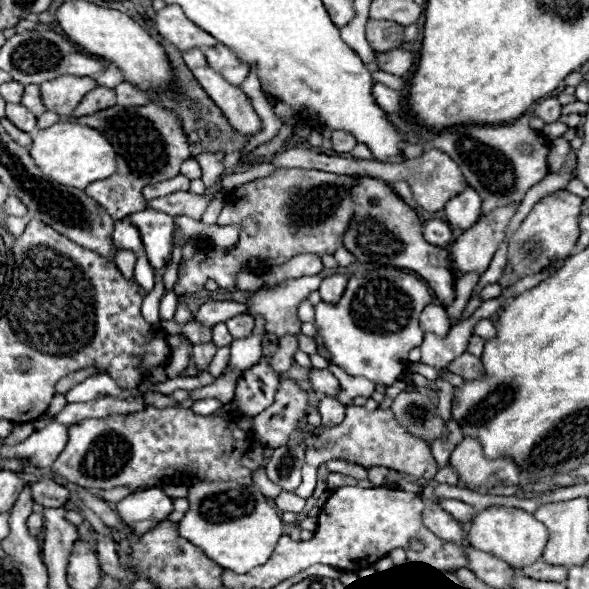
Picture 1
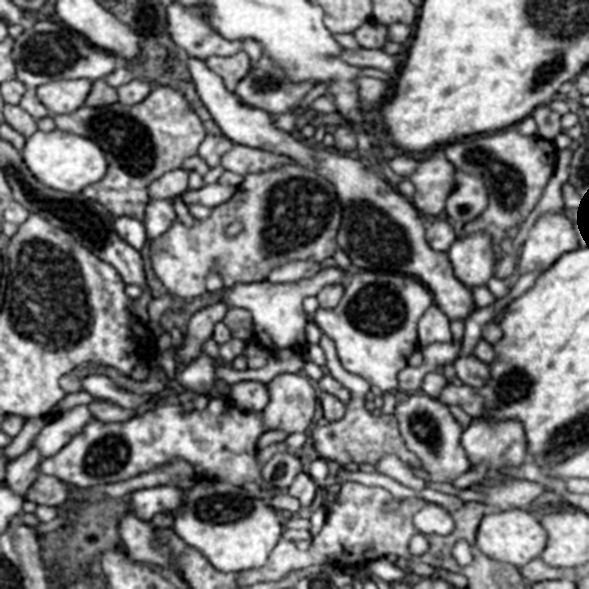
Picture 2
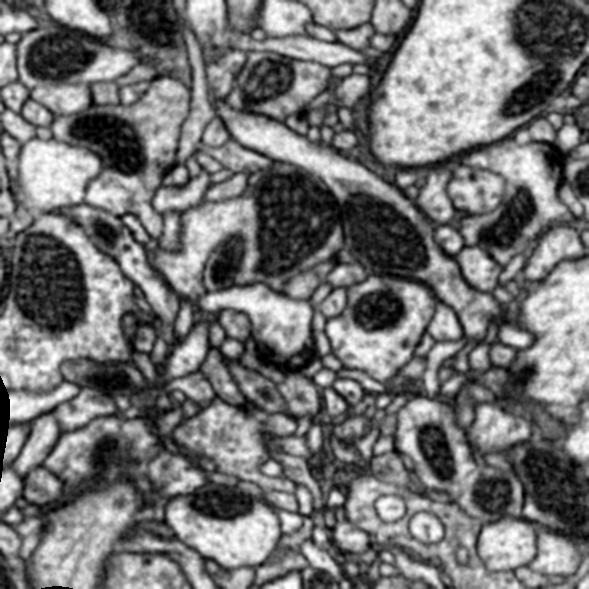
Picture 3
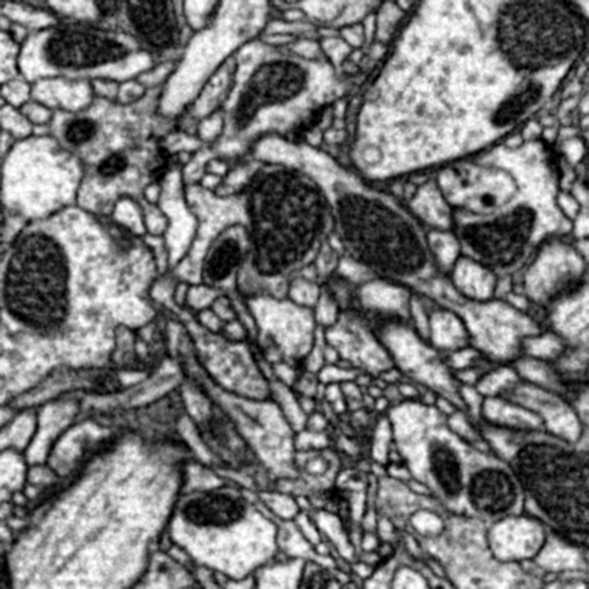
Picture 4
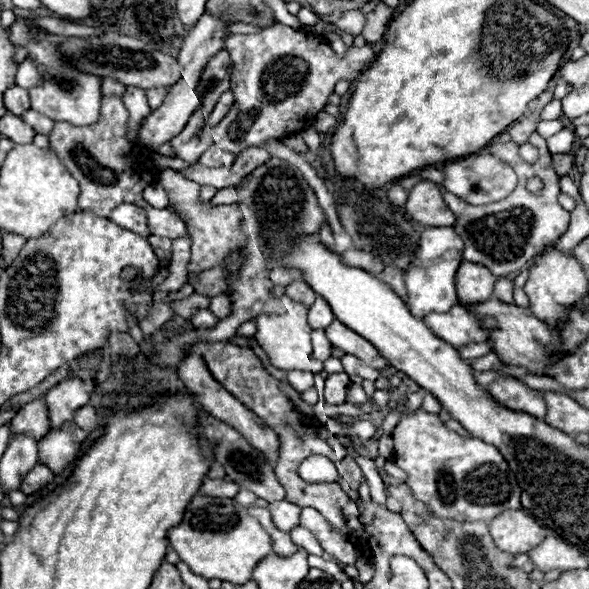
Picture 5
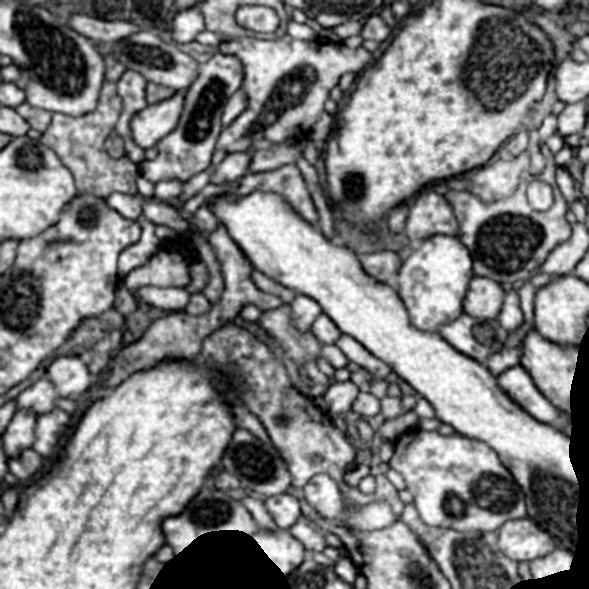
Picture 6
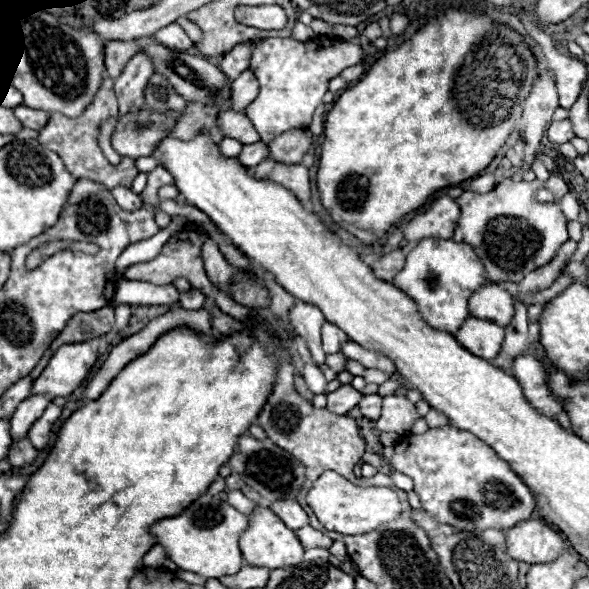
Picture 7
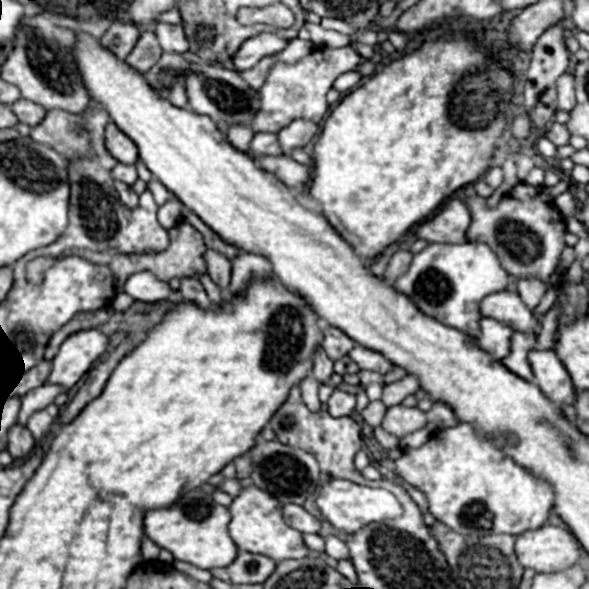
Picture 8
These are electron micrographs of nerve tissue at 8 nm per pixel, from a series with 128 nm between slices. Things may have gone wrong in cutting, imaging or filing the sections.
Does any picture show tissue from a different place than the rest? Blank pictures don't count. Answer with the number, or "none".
none

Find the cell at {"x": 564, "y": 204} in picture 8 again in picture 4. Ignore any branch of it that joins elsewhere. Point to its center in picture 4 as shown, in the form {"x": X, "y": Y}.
{"x": 573, "y": 150}

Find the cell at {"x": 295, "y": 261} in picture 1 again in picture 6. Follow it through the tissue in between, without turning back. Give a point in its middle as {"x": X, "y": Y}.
{"x": 304, "y": 311}

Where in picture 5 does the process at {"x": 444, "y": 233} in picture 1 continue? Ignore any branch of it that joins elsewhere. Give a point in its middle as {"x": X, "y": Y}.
{"x": 431, "y": 286}

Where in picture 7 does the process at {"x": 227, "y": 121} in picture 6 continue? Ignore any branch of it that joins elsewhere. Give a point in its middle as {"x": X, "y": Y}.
{"x": 245, "y": 89}

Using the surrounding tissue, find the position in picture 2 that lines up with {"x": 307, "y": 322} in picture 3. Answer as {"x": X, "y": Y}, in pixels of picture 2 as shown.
{"x": 304, "y": 319}

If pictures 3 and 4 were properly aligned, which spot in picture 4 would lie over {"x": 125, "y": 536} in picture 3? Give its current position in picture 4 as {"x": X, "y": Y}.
{"x": 127, "y": 538}

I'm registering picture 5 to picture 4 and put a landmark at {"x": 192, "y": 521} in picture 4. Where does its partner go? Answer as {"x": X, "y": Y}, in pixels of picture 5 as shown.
{"x": 195, "y": 528}

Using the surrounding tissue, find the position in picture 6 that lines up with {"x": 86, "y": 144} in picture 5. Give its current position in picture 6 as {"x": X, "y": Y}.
{"x": 83, "y": 137}

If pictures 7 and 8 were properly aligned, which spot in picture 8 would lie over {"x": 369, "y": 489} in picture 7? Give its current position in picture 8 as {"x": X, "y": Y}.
{"x": 369, "y": 496}

